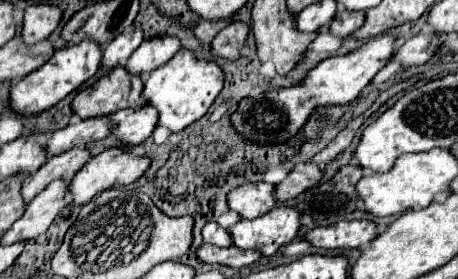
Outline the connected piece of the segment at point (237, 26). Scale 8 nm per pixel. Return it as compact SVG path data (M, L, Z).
M232 22L228 24L212 42L212 54L222 56L228 60L240 58L240 48L248 36L248 24L246 22Z

